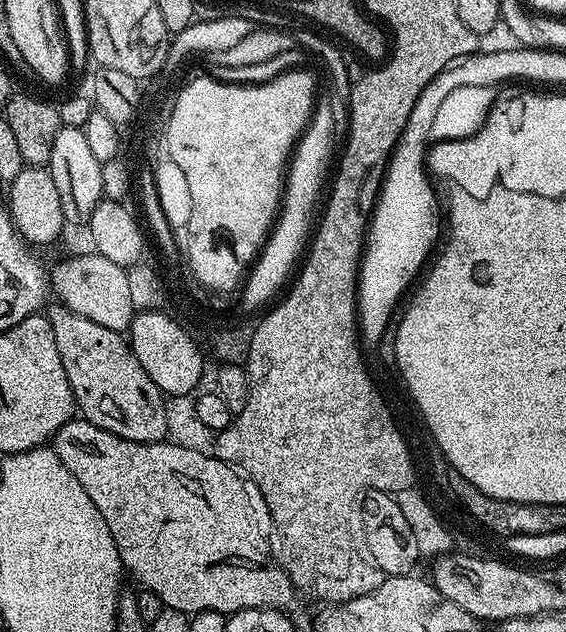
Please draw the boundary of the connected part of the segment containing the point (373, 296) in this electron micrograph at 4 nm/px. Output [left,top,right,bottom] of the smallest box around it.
[358,52,535,346]

